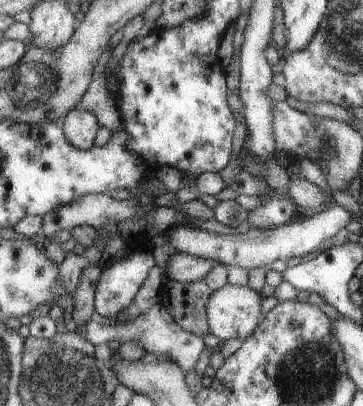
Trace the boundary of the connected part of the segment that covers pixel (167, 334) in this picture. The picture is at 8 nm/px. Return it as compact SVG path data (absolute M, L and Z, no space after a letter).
M162 304L152 305L146 313L141 313L135 319L123 324L102 324L96 317L85 322L85 325L82 327L82 333L85 335L85 339L90 340L94 345L108 343L113 339L117 339L122 344L137 338L143 343L147 353L153 352L163 357L170 356L170 359L178 363L185 373L195 367L197 358L200 356L203 348L205 348L202 337L184 330Z

